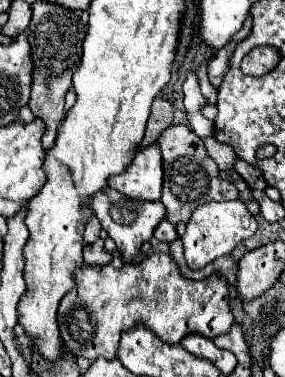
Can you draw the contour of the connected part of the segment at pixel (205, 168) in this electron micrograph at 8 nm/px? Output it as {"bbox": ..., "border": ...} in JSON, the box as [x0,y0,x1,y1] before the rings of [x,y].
{"bbox":[156,125,238,225],"border":[[[170,125],[156,139],[162,151],[162,169],[164,169],[164,187],[162,187],[162,203],[166,207],[166,219],[174,225],[188,223],[192,211],[198,205],[210,201],[230,201],[238,199],[238,189],[224,181],[218,173],[216,163],[208,157],[202,139],[186,125]]]}

